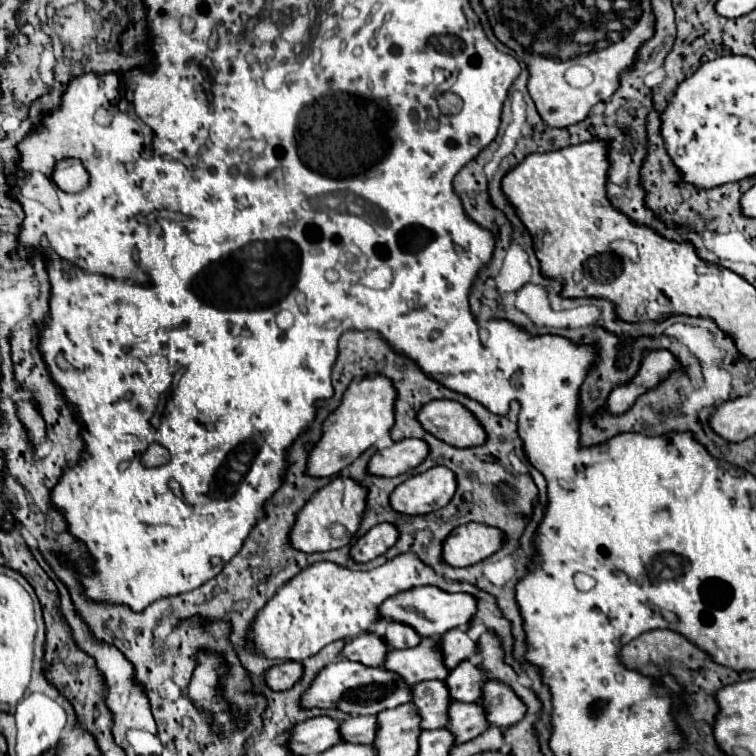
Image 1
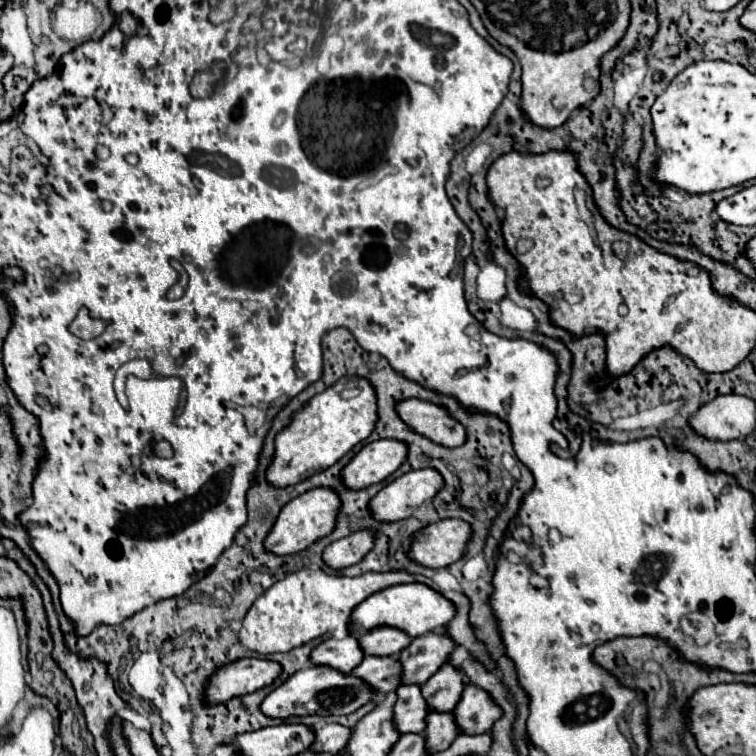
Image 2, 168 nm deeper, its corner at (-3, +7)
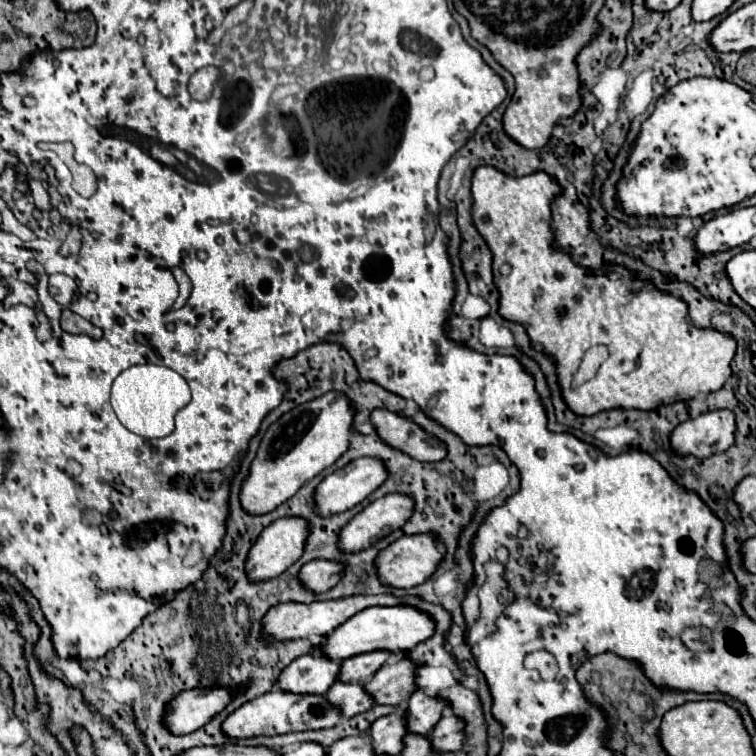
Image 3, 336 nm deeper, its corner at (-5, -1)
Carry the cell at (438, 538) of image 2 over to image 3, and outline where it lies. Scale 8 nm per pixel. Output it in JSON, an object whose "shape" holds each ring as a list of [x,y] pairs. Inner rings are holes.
{"shape":[[[431,533],[409,535],[409,537],[401,537],[401,539],[393,541],[383,551],[379,551],[379,559],[375,559],[375,573],[379,575],[379,581],[387,587],[409,589],[409,587],[425,583],[435,573],[441,557],[443,557],[443,553],[439,553],[439,549],[437,549],[435,535],[431,535]]]}

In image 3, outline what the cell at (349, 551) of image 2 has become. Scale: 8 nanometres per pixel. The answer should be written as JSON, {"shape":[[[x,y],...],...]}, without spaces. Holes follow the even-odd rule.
{"shape":[[[311,561],[305,563],[297,575],[299,583],[311,593],[325,593],[337,585],[343,575],[343,565],[337,561]]]}

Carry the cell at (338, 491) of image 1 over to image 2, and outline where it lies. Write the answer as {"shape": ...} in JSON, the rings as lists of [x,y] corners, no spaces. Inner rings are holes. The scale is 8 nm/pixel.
{"shape":[[[331,487],[305,491],[281,509],[271,533],[265,539],[265,547],[275,555],[299,553],[333,531],[333,523],[337,523],[337,511],[341,511],[341,499],[337,499],[337,491],[333,491]]]}

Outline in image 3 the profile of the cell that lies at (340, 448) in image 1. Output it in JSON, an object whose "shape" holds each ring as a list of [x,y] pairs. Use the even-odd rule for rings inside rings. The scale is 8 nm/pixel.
{"shape":[[[331,391],[313,401],[297,405],[281,415],[263,435],[249,475],[241,483],[241,507],[249,515],[265,515],[291,499],[305,481],[333,465],[349,447],[353,405],[343,393]]]}

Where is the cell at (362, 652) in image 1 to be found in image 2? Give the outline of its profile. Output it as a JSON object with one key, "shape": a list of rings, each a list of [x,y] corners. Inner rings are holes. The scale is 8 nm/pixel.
{"shape":[[[347,635],[341,641],[327,639],[319,647],[315,647],[311,653],[311,661],[315,665],[327,665],[327,667],[333,667],[343,673],[353,671],[353,667],[357,667],[357,663],[361,663],[363,657],[365,657],[365,653],[361,651],[357,637],[353,637],[353,635]]]}

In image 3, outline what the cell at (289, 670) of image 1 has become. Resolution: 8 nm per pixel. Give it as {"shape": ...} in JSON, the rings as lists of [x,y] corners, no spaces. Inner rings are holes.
{"shape":[[[191,689],[181,691],[167,703],[163,721],[173,735],[193,733],[203,727],[213,715],[217,715],[231,701],[229,689]]]}

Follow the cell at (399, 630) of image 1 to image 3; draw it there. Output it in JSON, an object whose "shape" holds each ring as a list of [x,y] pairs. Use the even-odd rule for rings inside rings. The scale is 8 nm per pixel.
{"shape":[[[371,651],[363,655],[355,655],[343,661],[343,675],[339,675],[339,681],[343,683],[367,683],[371,675],[387,661],[391,653],[389,651]]]}

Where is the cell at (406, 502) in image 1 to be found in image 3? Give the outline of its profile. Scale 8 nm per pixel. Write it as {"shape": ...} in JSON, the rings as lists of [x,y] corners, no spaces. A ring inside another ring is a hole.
{"shape":[[[391,493],[369,503],[339,533],[339,549],[343,553],[357,553],[371,547],[379,539],[387,537],[389,531],[403,527],[411,517],[411,511],[413,499],[399,493]]]}

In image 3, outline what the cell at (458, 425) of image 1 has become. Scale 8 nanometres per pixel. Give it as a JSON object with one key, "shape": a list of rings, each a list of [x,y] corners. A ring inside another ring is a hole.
{"shape":[[[375,409],[371,411],[369,421],[389,447],[403,451],[417,461],[441,461],[447,455],[445,445],[437,437],[425,433],[407,417],[401,417],[387,409]]]}

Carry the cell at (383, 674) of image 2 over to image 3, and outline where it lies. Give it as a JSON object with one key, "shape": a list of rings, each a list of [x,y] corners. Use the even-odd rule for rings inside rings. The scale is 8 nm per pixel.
{"shape":[[[337,681],[329,687],[329,691],[325,693],[325,699],[327,699],[327,703],[331,703],[331,707],[339,707],[339,711],[343,711],[345,719],[359,715],[375,705],[371,695],[367,695],[363,685],[359,685],[359,683]]]}

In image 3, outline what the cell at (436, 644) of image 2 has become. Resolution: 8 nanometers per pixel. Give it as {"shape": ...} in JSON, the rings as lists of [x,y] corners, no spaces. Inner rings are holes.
{"shape":[[[401,659],[395,665],[381,667],[363,689],[377,705],[405,705],[415,691],[415,669],[415,663]]]}

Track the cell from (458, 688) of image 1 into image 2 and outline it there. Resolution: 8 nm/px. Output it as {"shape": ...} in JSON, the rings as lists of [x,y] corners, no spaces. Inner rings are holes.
{"shape":[[[445,663],[445,667],[423,683],[421,689],[433,711],[453,711],[457,699],[461,699],[461,691],[465,689],[465,675],[461,675],[459,667]]]}

